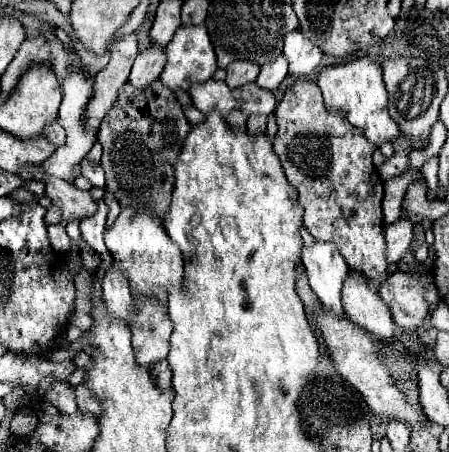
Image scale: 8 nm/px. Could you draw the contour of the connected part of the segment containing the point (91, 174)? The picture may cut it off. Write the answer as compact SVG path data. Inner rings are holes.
M84 158L80 162L80 168L82 168L82 176L88 178L92 182L92 186L98 186L98 188L104 188L104 172L102 172L102 166L96 164L96 162L90 162L88 158Z

